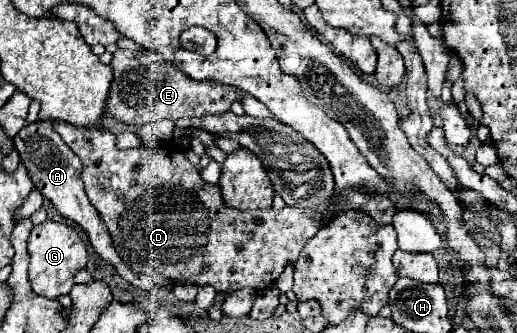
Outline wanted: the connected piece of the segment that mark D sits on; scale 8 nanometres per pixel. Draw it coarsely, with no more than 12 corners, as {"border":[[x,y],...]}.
{"border":[[54,121],[136,273],[264,289],[330,219]]}

